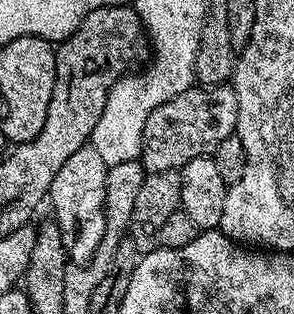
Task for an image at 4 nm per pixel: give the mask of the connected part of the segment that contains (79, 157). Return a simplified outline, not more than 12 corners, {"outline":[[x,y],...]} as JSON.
{"outline":[[81,146],[48,195],[70,222],[66,253],[87,262],[106,231],[106,161]]}

